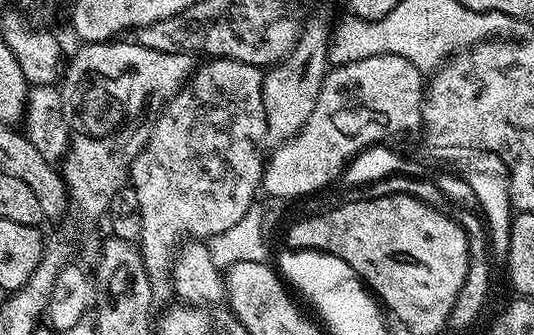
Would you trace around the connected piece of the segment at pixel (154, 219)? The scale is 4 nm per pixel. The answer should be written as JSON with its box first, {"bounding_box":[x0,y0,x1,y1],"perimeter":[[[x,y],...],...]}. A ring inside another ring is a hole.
{"bounding_box":[130,57,266,304],"perimeter":[[[216,57],[208,61],[205,67],[197,66],[193,70],[188,82],[163,107],[159,108],[157,115],[160,116],[157,117],[156,124],[154,124],[154,119],[143,149],[136,154],[136,159],[132,163],[130,172],[130,185],[136,190],[138,205],[140,206],[140,216],[142,217],[142,233],[140,234],[138,246],[140,255],[144,258],[146,273],[152,282],[152,298],[157,304],[164,302],[164,304],[167,304],[169,302],[167,299],[171,300],[173,298],[174,292],[172,290],[170,268],[178,250],[178,244],[181,242],[180,235],[188,235],[184,237],[191,237],[196,241],[207,241],[218,233],[226,233],[226,229],[230,229],[230,225],[238,225],[238,221],[242,221],[242,217],[246,217],[246,213],[257,202],[256,190],[258,192],[261,190],[266,162],[265,156],[263,154],[260,156],[260,150],[266,147],[266,109],[262,109],[263,80],[264,71],[261,68],[239,63],[236,59]]]}

